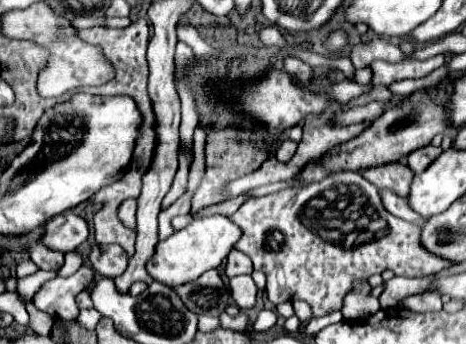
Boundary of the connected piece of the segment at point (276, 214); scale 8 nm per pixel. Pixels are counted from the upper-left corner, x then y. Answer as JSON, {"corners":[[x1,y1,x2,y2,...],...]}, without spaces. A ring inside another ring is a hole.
{"corners":[[337,172,305,188,287,188,277,194,251,198,229,220,239,224,239,230,243,232,235,244,235,250,247,254,255,270,263,270,267,274,265,294,269,302,277,306,281,302,303,300,311,306,313,316,327,316,341,310,343,300,353,290,355,282,367,280,383,270,393,270,397,276,423,278,449,266,449,262,429,254,421,246,421,228,417,224,407,224,383,208,377,188,369,180,363,180,363,176,357,172]]}

